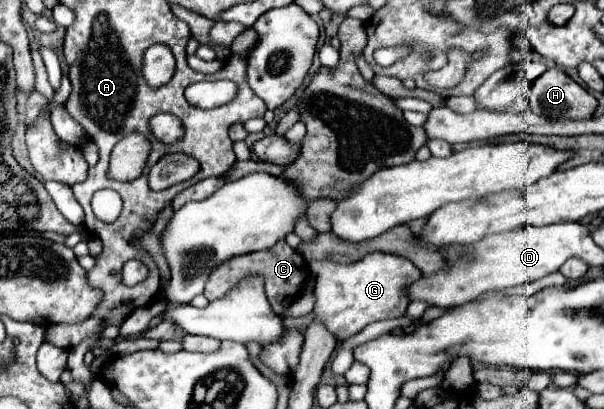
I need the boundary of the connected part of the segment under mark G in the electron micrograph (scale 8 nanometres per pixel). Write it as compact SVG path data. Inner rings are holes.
M379 251L365 255L353 265L333 265L331 261L313 261L311 273L315 273L317 277L315 319L323 321L327 329L335 333L337 339L341 341L359 333L373 321L395 319L405 315L407 305L411 301L405 295L405 289L423 277L421 271L407 257Z

